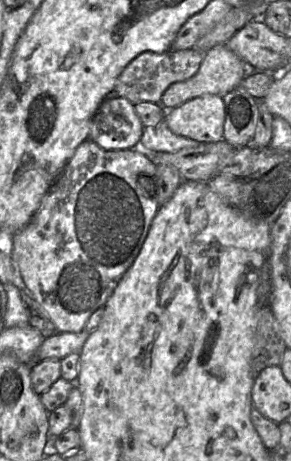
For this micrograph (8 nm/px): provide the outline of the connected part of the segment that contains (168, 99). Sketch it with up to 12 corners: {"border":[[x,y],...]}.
{"border":[[226,44],[203,55],[194,76],[172,84],[160,105],[236,89],[253,71]]}

